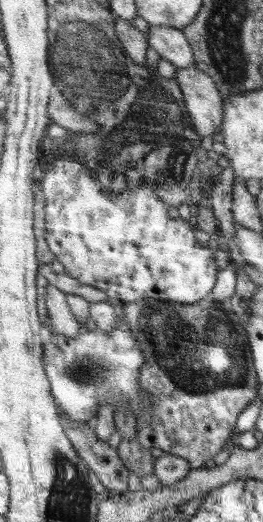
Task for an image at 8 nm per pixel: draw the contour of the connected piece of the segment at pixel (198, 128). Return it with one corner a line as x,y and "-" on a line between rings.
196,65
177,69
176,82
183,91
184,103
197,135
218,136
225,121
225,99
216,83

